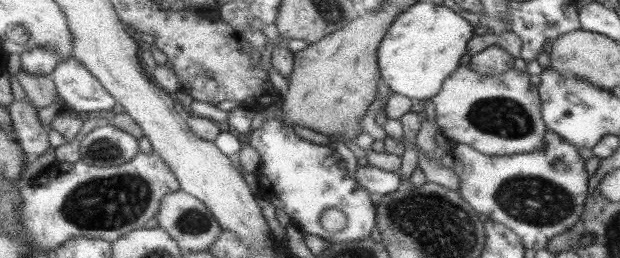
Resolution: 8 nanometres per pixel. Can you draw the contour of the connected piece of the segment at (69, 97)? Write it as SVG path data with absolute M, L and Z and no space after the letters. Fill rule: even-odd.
M76 58L61 60L50 74L58 95L64 99L64 108L78 113L112 111L117 104L88 69Z

